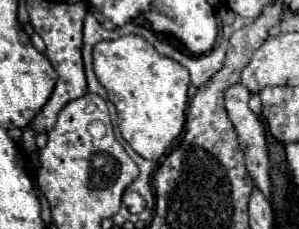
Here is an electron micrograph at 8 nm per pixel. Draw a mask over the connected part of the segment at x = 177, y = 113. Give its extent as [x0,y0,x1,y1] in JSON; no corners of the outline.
[94,35,190,159]

